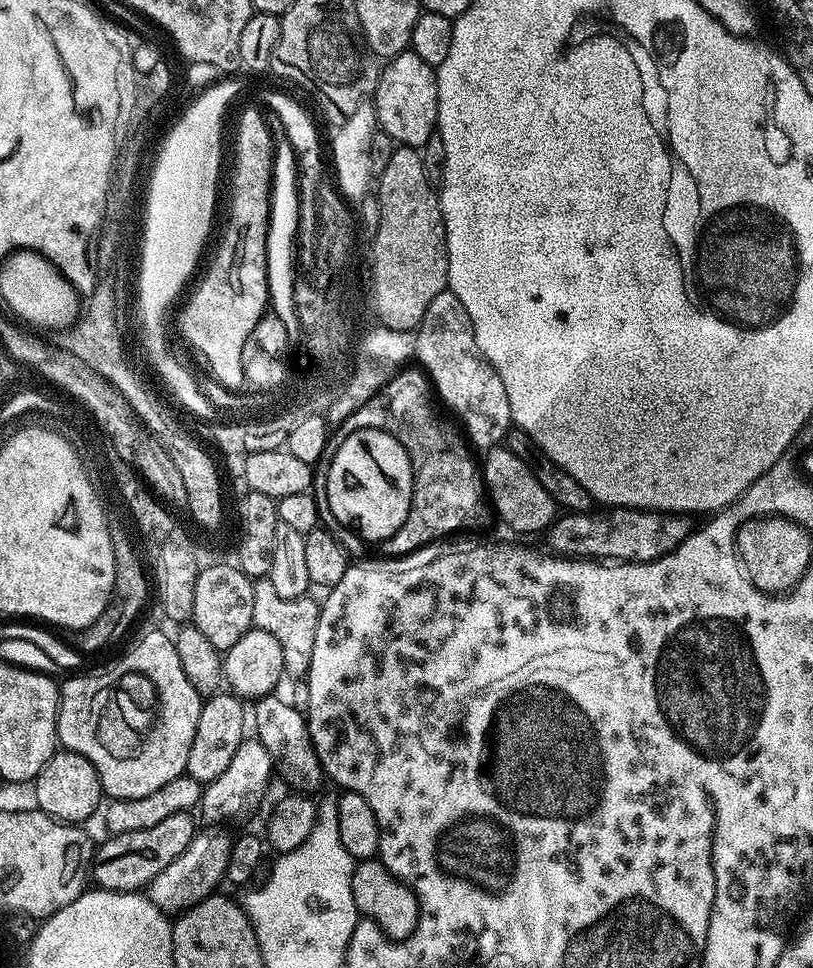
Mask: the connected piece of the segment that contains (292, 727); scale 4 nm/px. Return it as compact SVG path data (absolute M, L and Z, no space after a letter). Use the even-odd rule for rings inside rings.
M275 694L262 696L255 701L250 708L250 724L256 727L255 739L266 746L268 753L274 757L274 768L280 776L289 784L289 789L300 794L315 793L315 788L322 781L322 769L320 759L314 750L314 742L310 738L310 730L305 713L294 706L286 706Z

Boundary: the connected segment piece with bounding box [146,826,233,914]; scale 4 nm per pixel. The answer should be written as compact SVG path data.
M208 826L205 832L204 829L197 831L190 846L186 846L186 850L182 850L182 854L178 854L178 858L174 858L174 862L170 862L170 866L166 866L166 870L162 870L162 874L158 874L158 878L148 885L146 895L161 912L179 914L186 908L193 908L219 889L216 887L226 877L226 862L230 862L233 841L233 837L227 836L220 828L223 827Z

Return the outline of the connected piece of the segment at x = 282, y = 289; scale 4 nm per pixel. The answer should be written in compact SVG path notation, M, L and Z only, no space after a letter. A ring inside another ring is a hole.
M283 134L277 135L274 140L272 195L270 199L272 202L272 217L268 220L268 241L266 242L268 298L271 311L288 322L296 315L295 284L297 277L294 273L292 274L292 260L294 264L294 253L298 248L299 193L297 192L297 160L295 150Z

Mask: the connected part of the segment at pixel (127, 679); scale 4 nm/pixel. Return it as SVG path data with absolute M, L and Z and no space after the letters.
M148 632L140 641L136 640L132 646L134 651L128 656L128 659L119 664L115 671L105 667L101 672L94 673L93 676L72 674L67 677L69 680L65 684L61 683L59 685L60 705L56 715L56 739L59 747L69 752L82 754L82 758L90 761L94 766L94 770L98 770L103 795L114 800L146 798L146 794L154 794L154 790L162 790L162 786L166 786L166 782L174 782L174 778L187 773L186 758L190 758L190 746L194 743L194 730L198 730L198 714L202 703L201 694L196 692L185 671L182 670L182 662L179 661L178 650L176 649L176 641L171 635L167 636L164 632Z

